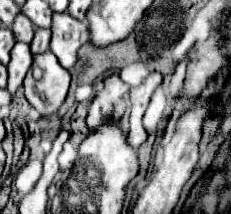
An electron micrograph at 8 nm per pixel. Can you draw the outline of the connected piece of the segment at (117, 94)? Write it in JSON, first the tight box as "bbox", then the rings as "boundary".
{"bbox":[87,74,129,130],"boundary":[[[111,74],[103,80],[103,88],[93,98],[87,110],[87,126],[93,130],[109,120],[123,118],[125,114],[125,100],[123,96],[129,94],[129,86],[119,78],[119,74]]]}

